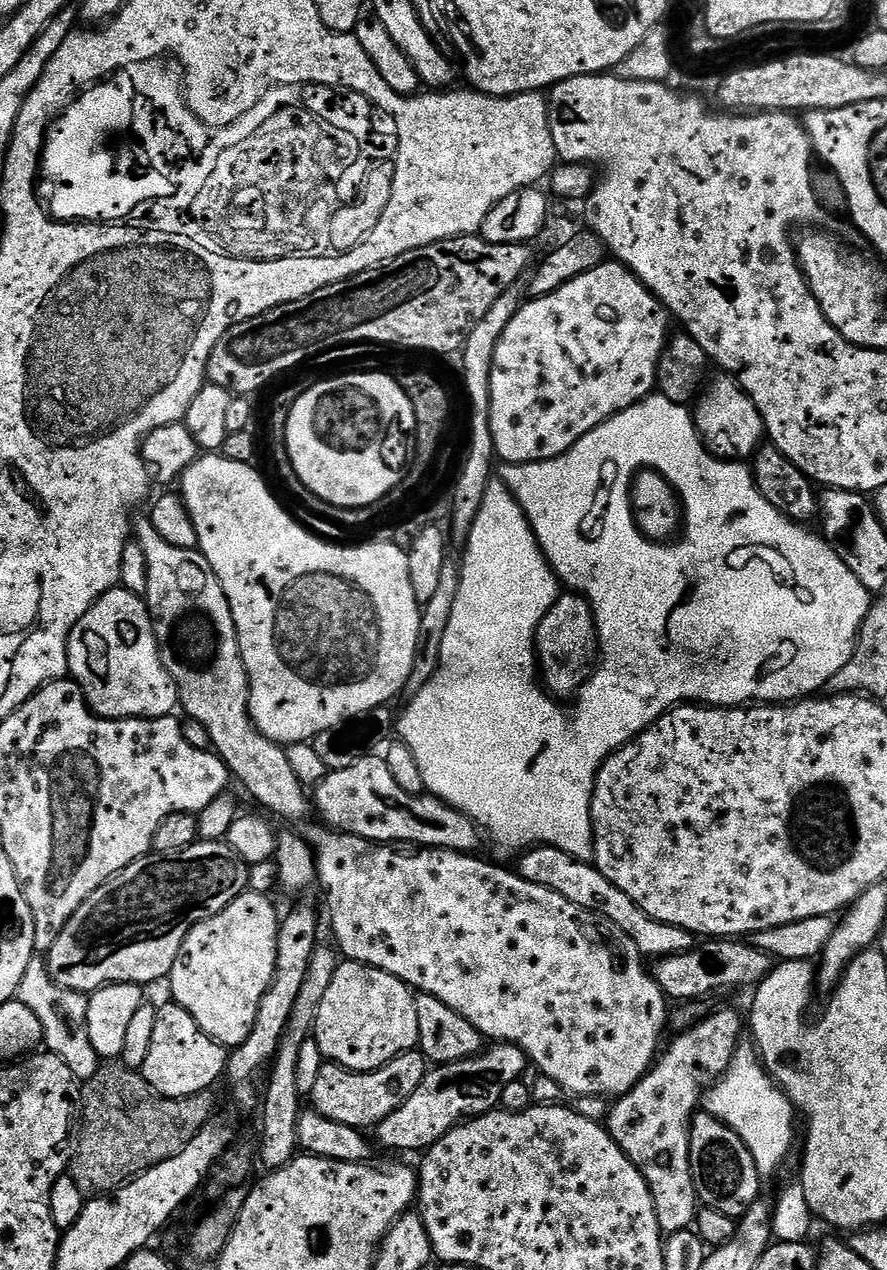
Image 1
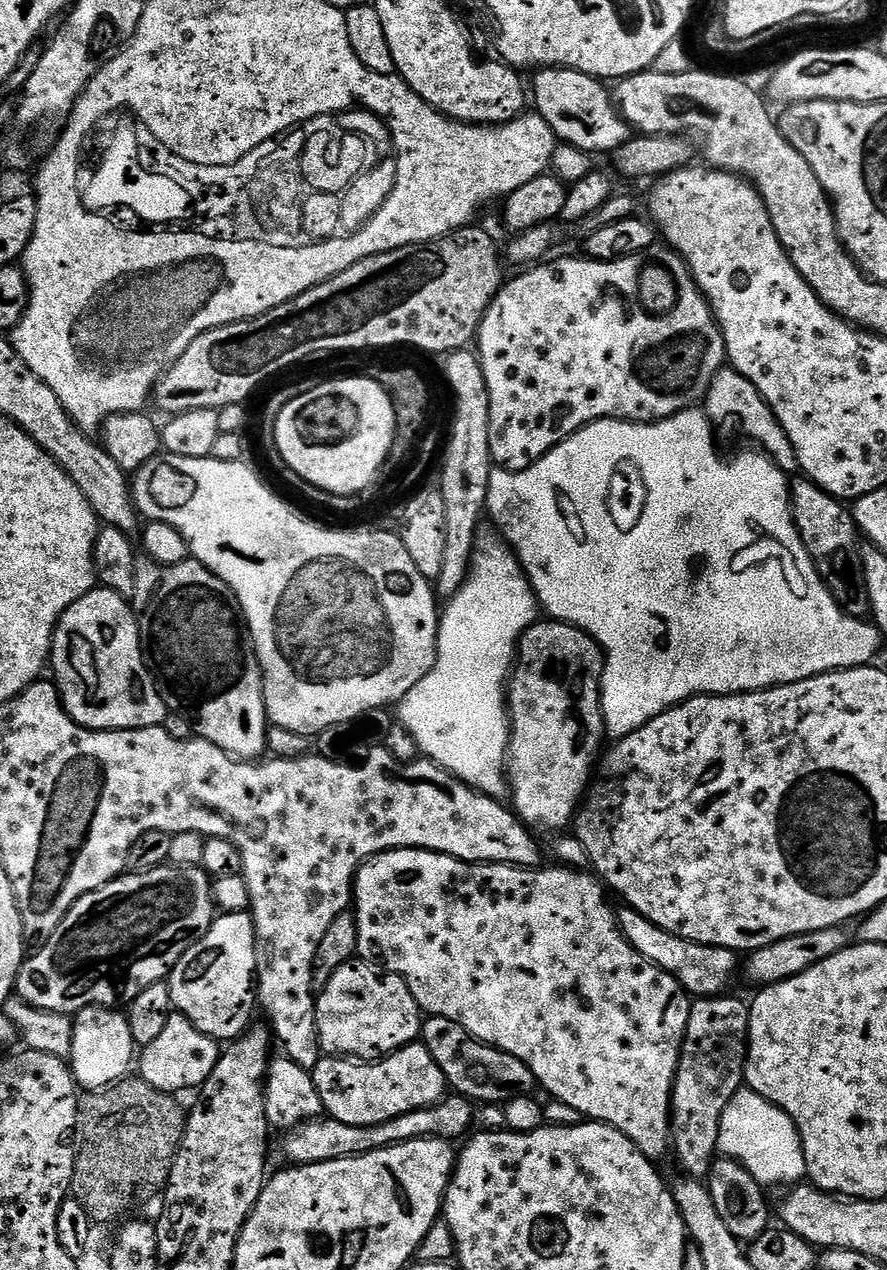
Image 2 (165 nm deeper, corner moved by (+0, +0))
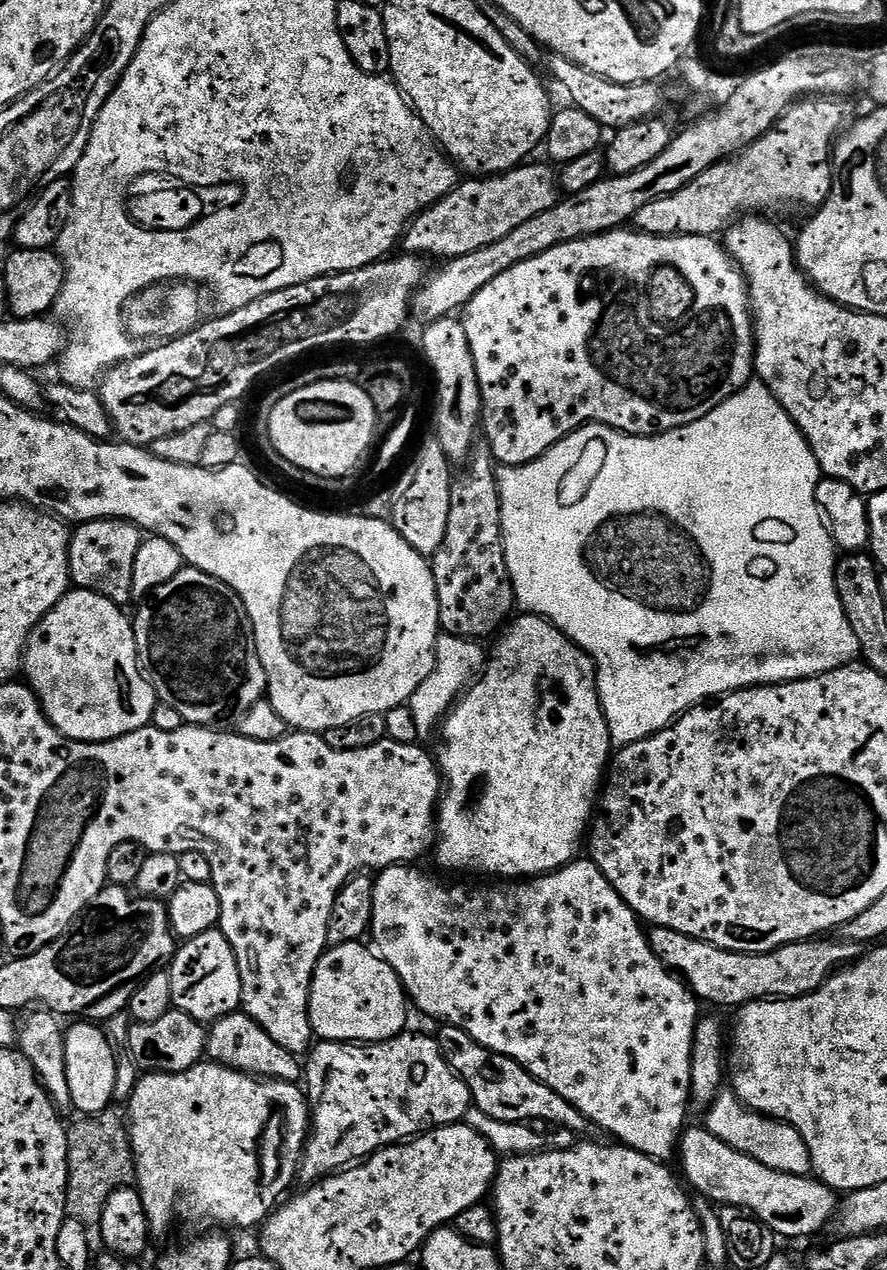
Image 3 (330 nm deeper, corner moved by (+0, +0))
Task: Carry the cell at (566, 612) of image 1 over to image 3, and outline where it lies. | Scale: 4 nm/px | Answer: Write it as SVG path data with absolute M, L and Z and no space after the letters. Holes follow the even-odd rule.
M531 614L518 616L503 629L502 635L495 641L496 649L487 657L482 675L455 701L442 726L444 749L440 756L438 752L438 767L446 791L441 795L438 805L438 839L434 845L434 856L436 852L437 862L452 872L485 872L488 878L535 878L557 872L559 868L572 863L577 859L579 852L576 851L585 843L602 792L602 781L614 752L612 735L608 732L608 723L600 705L600 692L596 688L595 664L569 636L562 634L562 630L554 627L549 620Z

